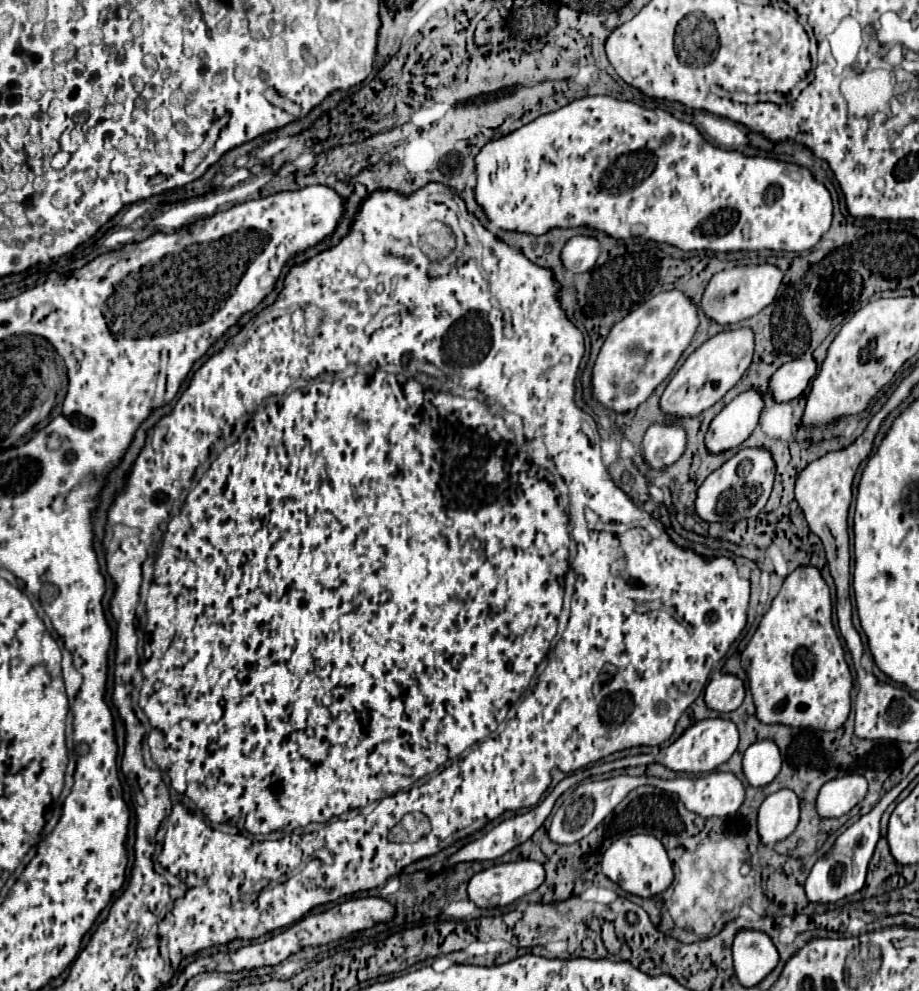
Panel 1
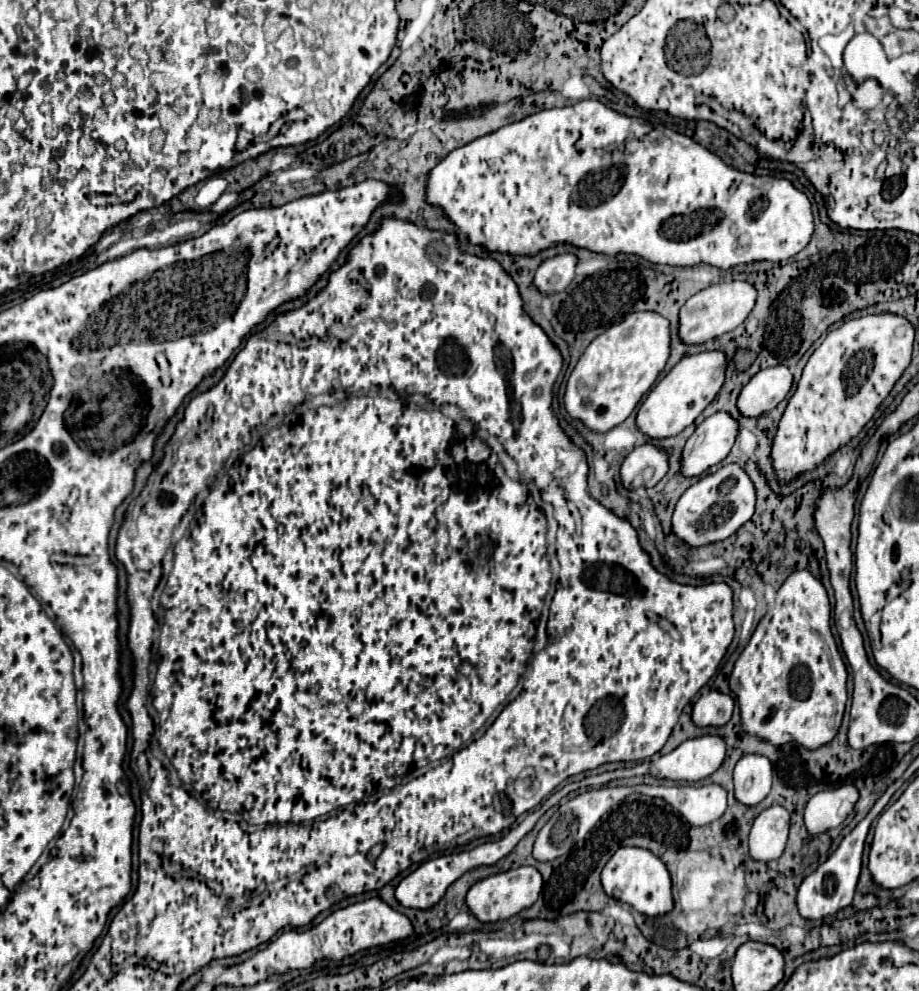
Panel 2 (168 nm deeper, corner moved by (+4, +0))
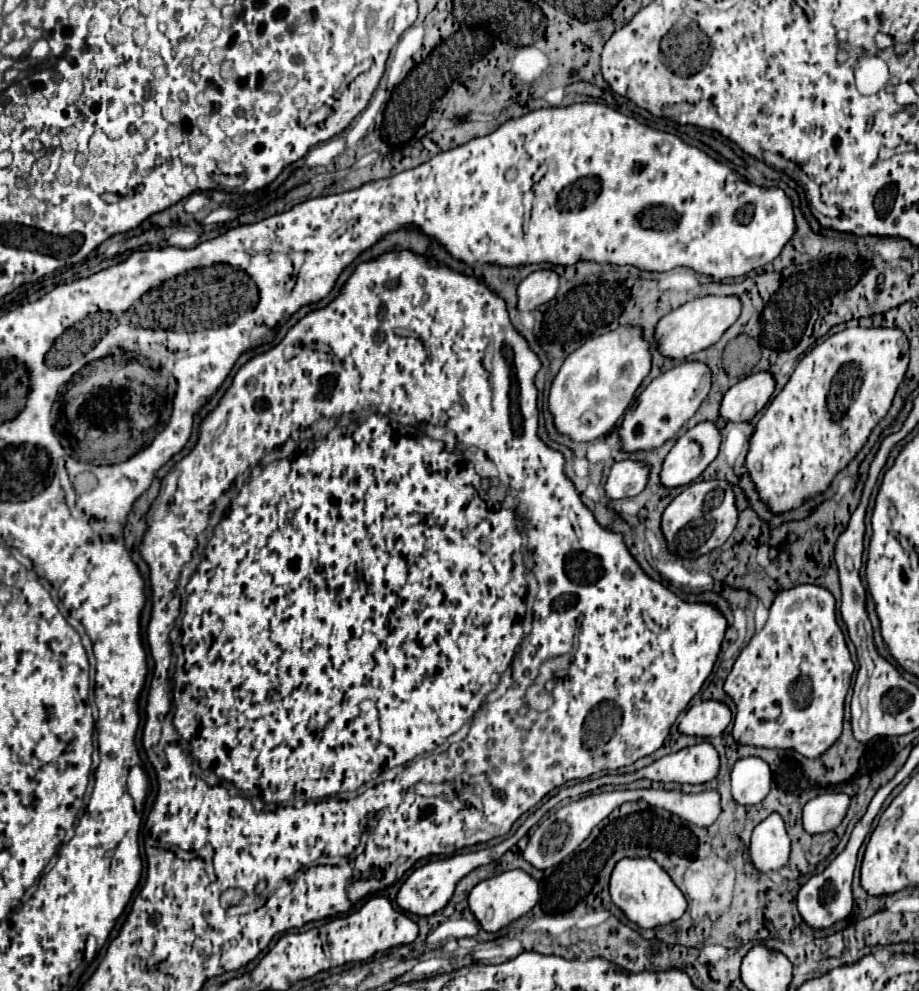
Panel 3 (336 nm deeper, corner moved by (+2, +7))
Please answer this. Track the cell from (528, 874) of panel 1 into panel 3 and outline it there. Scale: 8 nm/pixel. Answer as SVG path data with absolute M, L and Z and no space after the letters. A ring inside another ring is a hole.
M509 870L499 876L493 876L489 880L479 882L468 896L468 905L475 914L477 922L485 932L499 932L501 928L509 926L517 918L525 916L533 910L533 906L539 902L539 886L537 882L525 874L523 870Z

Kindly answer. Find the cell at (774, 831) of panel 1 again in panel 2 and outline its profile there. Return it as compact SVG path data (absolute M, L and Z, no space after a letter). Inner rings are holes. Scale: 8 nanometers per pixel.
M771 805L755 817L749 833L749 853L757 861L779 859L789 835L789 811L781 805Z

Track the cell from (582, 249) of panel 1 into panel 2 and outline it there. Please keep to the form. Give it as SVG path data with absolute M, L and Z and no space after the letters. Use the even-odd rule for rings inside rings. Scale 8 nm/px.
M561 253L551 259L545 259L535 273L535 285L541 293L547 295L563 291L573 281L577 263L579 257L575 253Z

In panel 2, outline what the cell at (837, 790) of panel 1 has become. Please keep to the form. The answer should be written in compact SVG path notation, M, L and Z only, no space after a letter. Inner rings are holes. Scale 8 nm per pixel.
M843 783L833 789L815 793L805 807L805 827L809 833L823 833L841 825L853 811L859 791L853 783Z

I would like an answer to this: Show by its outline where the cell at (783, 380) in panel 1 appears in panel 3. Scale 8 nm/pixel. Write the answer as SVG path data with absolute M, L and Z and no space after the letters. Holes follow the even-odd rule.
M767 372L751 374L739 380L723 394L719 412L729 422L751 420L761 408L765 408L773 390L775 390L775 380L771 374Z

